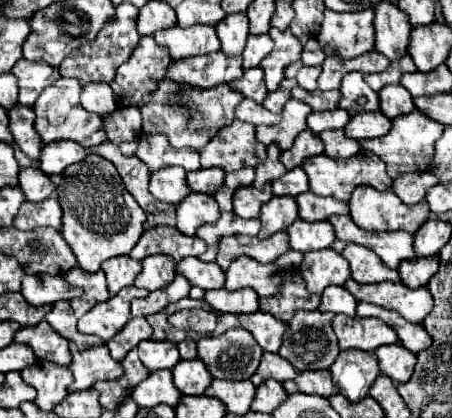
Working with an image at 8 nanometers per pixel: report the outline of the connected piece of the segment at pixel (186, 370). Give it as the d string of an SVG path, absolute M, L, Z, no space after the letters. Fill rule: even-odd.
M190 359L190 361L180 361L174 369L174 385L184 393L184 395L204 395L208 383L212 381L210 371L202 363L202 359Z

